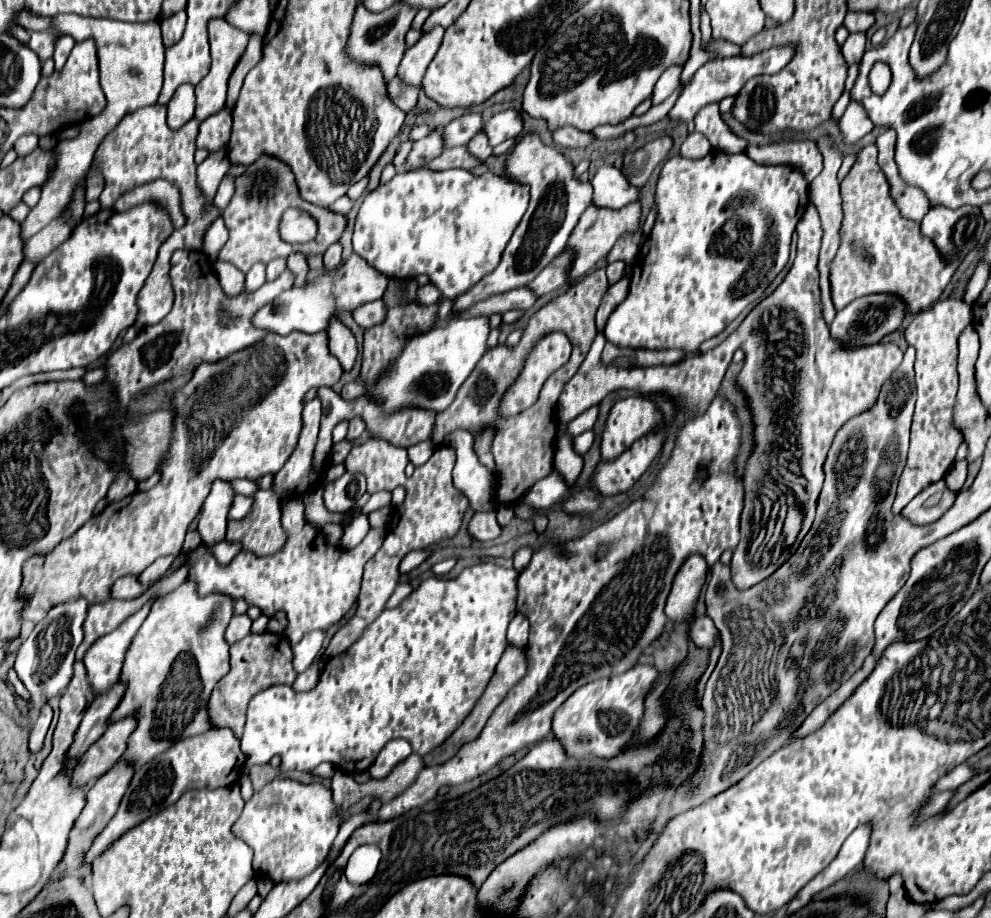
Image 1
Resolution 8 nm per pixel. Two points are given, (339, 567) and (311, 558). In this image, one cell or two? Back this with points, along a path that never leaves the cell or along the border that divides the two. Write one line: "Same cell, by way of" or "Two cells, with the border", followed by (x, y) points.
Same cell, by way of (341, 569), (332, 577)

